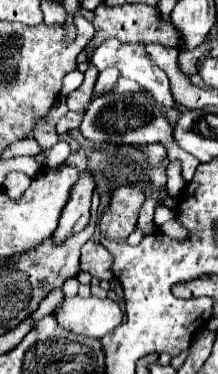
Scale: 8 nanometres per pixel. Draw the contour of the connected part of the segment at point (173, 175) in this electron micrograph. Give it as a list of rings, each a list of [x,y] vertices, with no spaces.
[[[172,163],[172,165],[168,165],[168,185],[166,185],[166,191],[168,191],[168,195],[170,197],[176,197],[176,195],[180,195],[182,193],[182,189],[184,189],[184,181],[182,181],[182,177],[180,177],[180,165],[178,163]]]

